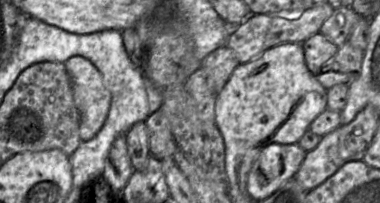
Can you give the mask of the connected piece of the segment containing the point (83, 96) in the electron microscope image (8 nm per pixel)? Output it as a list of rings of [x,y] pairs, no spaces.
[[[72,56],[64,67],[72,84],[75,106],[80,116],[81,141],[92,139],[102,128],[111,104],[111,94],[95,66],[82,56]]]

